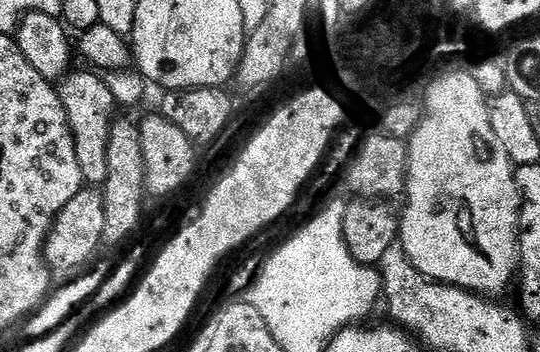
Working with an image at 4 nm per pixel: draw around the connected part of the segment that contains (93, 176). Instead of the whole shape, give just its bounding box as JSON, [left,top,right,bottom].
[57,69,116,185]

